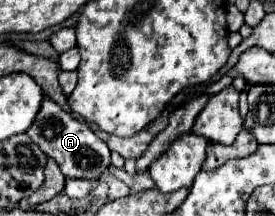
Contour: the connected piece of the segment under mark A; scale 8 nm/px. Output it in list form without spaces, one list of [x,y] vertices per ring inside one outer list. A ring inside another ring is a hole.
[[[49,97],[43,99],[33,125],[27,129],[27,135],[33,139],[35,145],[39,145],[39,149],[47,157],[51,157],[59,165],[59,169],[65,177],[97,181],[103,175],[103,171],[107,171],[111,165],[111,151],[109,151],[107,143],[101,141],[85,121],[71,117],[71,113],[63,111]]]

